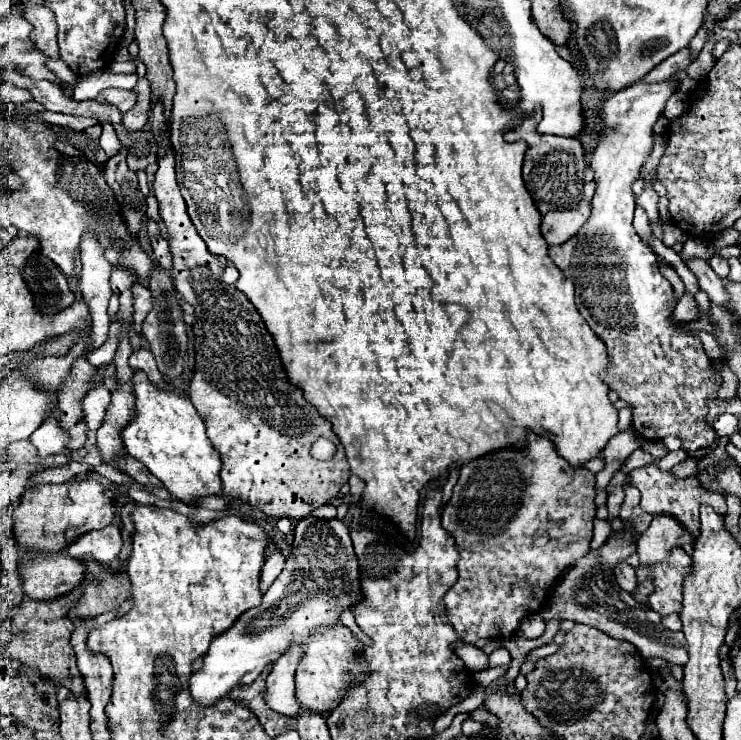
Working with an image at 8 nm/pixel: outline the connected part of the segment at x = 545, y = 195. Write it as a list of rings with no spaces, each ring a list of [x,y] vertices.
[[[536,106],[536,110],[520,124],[520,126],[526,126],[526,132],[520,126],[512,130],[516,138],[522,138],[528,142],[528,152],[524,156],[524,184],[542,214],[552,210],[572,210],[584,200],[586,150],[576,138],[540,136],[534,130],[538,120],[540,120],[540,106]]]

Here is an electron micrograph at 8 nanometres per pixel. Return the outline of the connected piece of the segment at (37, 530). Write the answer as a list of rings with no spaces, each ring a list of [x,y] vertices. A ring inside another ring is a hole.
[[[94,480],[66,482],[66,484],[38,484],[32,490],[24,492],[20,506],[14,510],[16,520],[14,532],[20,550],[62,552],[82,534],[112,524],[112,518],[114,518],[114,504],[104,494],[104,488]]]

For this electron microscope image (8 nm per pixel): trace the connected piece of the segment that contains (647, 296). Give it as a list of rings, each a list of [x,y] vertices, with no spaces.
[[[666,80],[660,84],[636,82],[626,90],[616,92],[612,98],[604,102],[602,108],[602,124],[604,130],[600,134],[600,144],[596,146],[590,166],[594,168],[596,192],[590,202],[592,214],[586,224],[580,228],[576,236],[566,240],[564,244],[550,246],[548,254],[554,264],[562,270],[562,274],[574,282],[576,288],[576,306],[580,314],[586,318],[590,328],[604,340],[610,354],[610,368],[606,374],[606,382],[610,390],[614,390],[632,410],[632,428],[646,440],[662,440],[664,436],[686,436],[684,450],[694,452],[700,448],[708,448],[716,442],[714,430],[706,422],[708,402],[718,398],[718,388],[722,384],[720,374],[712,372],[712,362],[702,348],[696,332],[682,330],[676,320],[672,320],[676,296],[670,282],[660,274],[656,264],[656,254],[652,248],[642,242],[632,226],[636,198],[632,194],[632,182],[638,180],[640,168],[644,166],[650,150],[652,150],[652,126],[658,116],[664,112],[666,100],[676,92],[676,88]]]

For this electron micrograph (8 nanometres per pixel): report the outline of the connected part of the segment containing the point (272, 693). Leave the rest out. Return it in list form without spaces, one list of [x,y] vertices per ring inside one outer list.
[[[292,646],[292,650],[284,654],[284,658],[278,658],[278,662],[274,664],[272,672],[266,678],[264,700],[268,708],[274,710],[276,714],[282,714],[288,718],[300,716],[300,706],[294,698],[294,690],[296,690],[294,674],[302,656],[304,656],[304,650],[300,650],[300,646]]]

